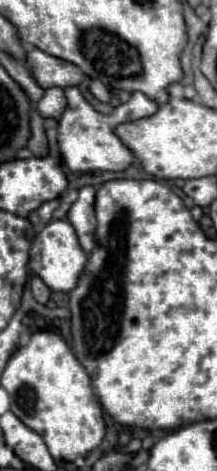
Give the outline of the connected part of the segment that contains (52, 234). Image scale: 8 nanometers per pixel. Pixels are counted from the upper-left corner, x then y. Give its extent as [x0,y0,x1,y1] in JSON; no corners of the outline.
[30,221,86,293]

